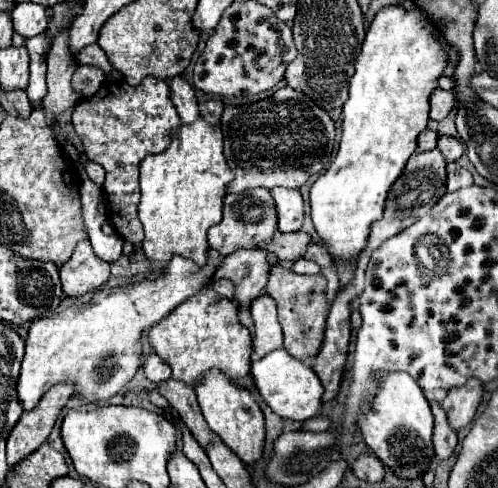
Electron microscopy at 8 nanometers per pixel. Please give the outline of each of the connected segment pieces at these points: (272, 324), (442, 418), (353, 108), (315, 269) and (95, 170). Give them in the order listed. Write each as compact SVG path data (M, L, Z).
M268 294L252 300L252 320L256 326L254 352L258 358L282 346L282 330L276 318L276 302Z
M430 402L430 406L432 406L432 414L434 414L432 442L434 442L436 456L442 460L442 458L448 458L456 450L458 438L456 438L456 432L450 430L448 418L446 418L446 412L442 410L442 406L438 402Z
M388 6L376 14L362 44L356 72L350 80L350 96L342 108L342 138L338 154L330 168L310 188L310 216L322 246L334 260L334 266L348 264L366 248L370 226L382 218L390 186L402 174L408 158L416 152L416 138L428 124L428 98L436 88L444 66L446 52L436 38L434 26L430 26L422 12L414 8L404 10L402 6Z
M300 258L298 262L292 264L292 270L294 270L296 274L318 274L318 272L320 272L320 266L314 264L314 262L310 262L310 260Z
M86 162L84 164L84 170L86 170L86 174L88 174L88 178L92 180L92 182L96 182L98 186L102 186L102 182L104 182L104 176L106 176L106 172L102 170L102 166L98 166L96 162Z

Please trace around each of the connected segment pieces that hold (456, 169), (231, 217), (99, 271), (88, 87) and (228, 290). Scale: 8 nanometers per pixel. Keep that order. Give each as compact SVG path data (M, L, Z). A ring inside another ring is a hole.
M448 164L446 168L448 168L448 182L446 182L448 192L456 192L456 190L472 184L472 174L466 168L462 168L460 164Z
M266 188L248 190L242 194L226 194L224 216L218 224L214 224L208 230L208 244L214 250L218 250L222 256L228 256L228 254L236 252L238 248L256 248L258 244L268 242L276 230L278 230L276 208L274 208L274 202Z
M90 240L78 242L68 262L60 266L62 290L66 296L82 296L98 290L110 278L110 264L98 258L90 246Z
M80 64L76 68L74 76L72 76L72 88L74 88L74 92L78 96L88 98L88 96L92 96L102 86L104 80L106 80L106 76L102 74L102 70L98 70L96 66L92 68L92 66L82 66Z
M226 278L214 280L214 282L212 282L212 288L214 288L220 296L224 296L224 298L230 298L230 300L232 300L232 296L234 296L234 284L232 284L230 280L226 280Z

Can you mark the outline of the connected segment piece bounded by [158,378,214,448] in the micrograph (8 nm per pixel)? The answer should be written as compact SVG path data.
M168 378L166 382L158 384L158 392L164 398L168 398L170 406L180 414L180 418L184 420L184 424L188 426L192 436L198 440L198 444L202 448L206 448L208 442L214 438L214 434L210 434L210 428L208 428L208 424L200 412L194 388L184 384L184 382Z

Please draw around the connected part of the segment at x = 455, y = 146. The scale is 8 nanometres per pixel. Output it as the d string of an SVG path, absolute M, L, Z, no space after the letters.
M440 136L438 138L438 150L446 158L446 162L458 162L458 158L464 152L460 140L458 138L452 138L452 136Z

